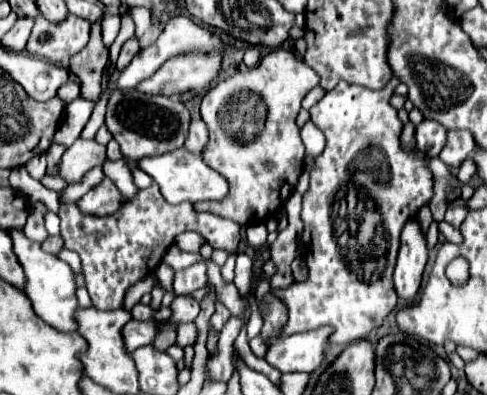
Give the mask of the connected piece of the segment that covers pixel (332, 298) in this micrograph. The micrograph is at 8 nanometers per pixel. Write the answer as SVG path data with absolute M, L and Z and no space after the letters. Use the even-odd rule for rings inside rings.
M397 76L383 90L369 90L363 86L341 82L337 84L337 88L327 92L319 104L315 104L309 110L311 120L325 132L327 144L325 144L325 150L315 158L309 190L303 194L303 212L301 212L303 234L299 240L299 250L307 266L307 278L303 282L293 282L289 288L271 290L287 306L287 322L281 326L279 334L269 340L269 344L275 340L283 340L295 332L315 330L319 326L331 326L333 332L329 334L327 344L347 346L353 340L365 338L371 330L377 330L383 324L385 316L397 306L397 292L393 288L393 266L395 266L395 258L399 250L399 234L407 218L417 214L419 208L433 198L433 180L431 180L431 172L425 166L425 156L421 152L407 154L401 150L399 134L401 134L403 124L397 118L397 110L389 104L397 84L401 84ZM373 212L379 214L379 226L375 224L375 228L363 230L363 220L365 224L375 222Z

